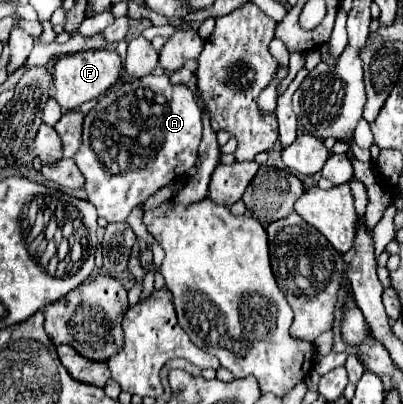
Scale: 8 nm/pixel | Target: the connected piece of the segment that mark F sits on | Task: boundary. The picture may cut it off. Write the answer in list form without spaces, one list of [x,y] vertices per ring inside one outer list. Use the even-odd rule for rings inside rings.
[[[85,50],[85,52],[77,52],[77,54],[65,54],[57,60],[57,64],[53,68],[53,78],[55,78],[53,98],[59,102],[59,106],[65,112],[75,110],[83,102],[105,96],[121,80],[121,72],[123,72],[123,60],[117,52]]]

